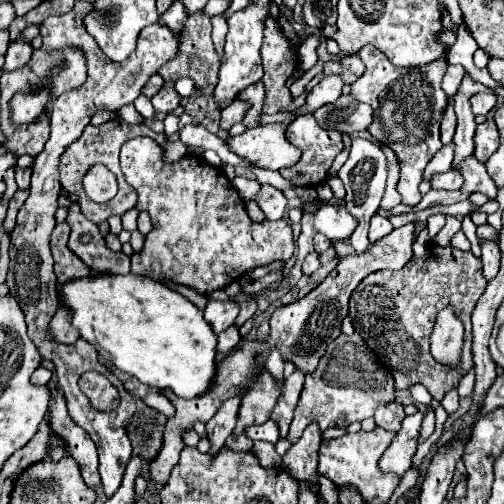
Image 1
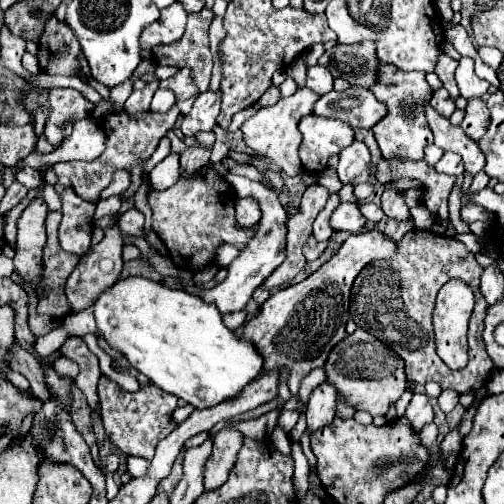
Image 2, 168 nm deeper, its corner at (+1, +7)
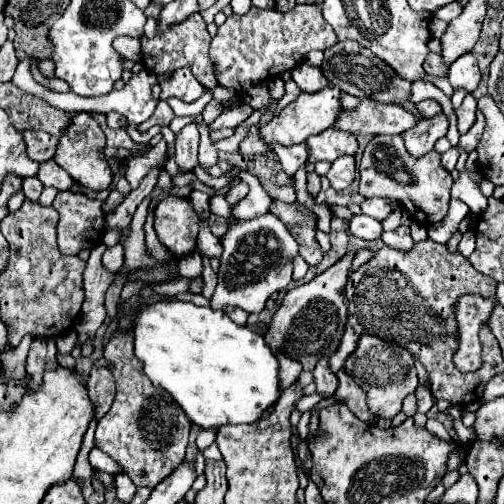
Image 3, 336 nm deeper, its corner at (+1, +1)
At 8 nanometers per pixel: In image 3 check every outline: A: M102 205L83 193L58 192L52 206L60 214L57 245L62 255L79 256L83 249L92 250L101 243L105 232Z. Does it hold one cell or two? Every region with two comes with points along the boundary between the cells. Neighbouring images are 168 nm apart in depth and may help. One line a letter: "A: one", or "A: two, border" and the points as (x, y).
A: one

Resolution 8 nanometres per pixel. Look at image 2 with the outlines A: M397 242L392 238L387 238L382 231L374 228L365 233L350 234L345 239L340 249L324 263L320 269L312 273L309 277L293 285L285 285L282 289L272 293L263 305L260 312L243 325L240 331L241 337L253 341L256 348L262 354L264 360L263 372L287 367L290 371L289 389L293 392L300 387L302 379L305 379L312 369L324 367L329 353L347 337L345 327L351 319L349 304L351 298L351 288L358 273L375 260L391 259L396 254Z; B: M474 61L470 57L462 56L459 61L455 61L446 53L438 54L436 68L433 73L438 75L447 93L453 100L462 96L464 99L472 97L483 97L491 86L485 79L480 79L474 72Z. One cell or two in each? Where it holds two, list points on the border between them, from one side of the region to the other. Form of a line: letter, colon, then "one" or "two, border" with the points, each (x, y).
A: one
B: two, border (458, 61), (454, 71), (454, 79), (460, 94)

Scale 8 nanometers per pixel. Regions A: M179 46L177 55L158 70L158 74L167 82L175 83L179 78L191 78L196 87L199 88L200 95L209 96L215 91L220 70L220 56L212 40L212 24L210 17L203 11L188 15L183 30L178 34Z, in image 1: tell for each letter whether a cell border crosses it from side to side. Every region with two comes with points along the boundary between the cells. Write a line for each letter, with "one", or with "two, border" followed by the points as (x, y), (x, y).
A: one

